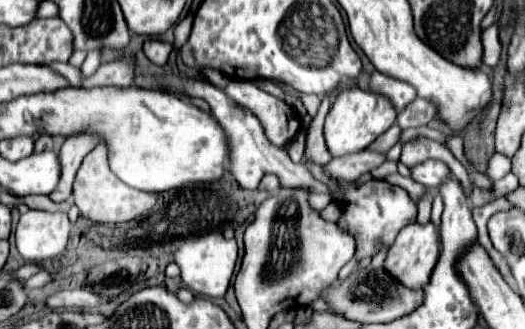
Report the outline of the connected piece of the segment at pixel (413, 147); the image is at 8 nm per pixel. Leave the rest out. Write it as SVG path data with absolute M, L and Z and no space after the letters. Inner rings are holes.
M419 137L419 139L415 139L415 141L409 141L409 143L403 145L403 153L401 153L401 159L399 159L399 161L411 169L411 167L415 167L415 165L419 165L419 163L423 163L423 161L427 161L427 159L441 159L441 161L445 161L445 163L451 167L455 179L461 183L465 195L467 195L467 197L471 195L473 185L471 185L471 179L469 179L465 167L463 167L463 165L453 157L453 153L451 153L445 145L441 145L441 143L435 143L435 141L425 139L425 137Z

